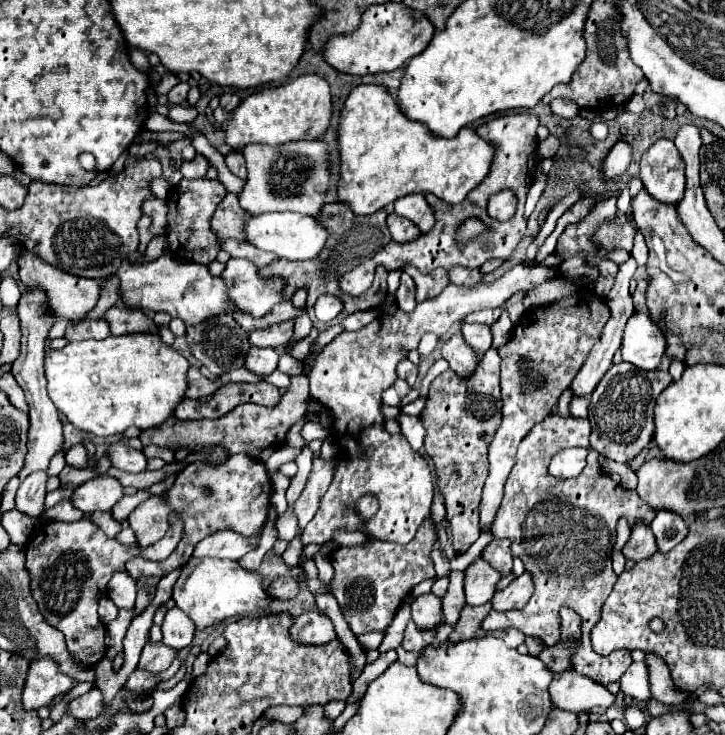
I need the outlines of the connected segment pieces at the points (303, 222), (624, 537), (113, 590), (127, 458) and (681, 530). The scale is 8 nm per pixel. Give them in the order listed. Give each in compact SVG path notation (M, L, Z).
M263 212L245 220L245 242L259 250L269 250L285 260L309 260L321 252L329 232L313 216L297 212Z
M621 518L619 520L619 524L617 524L617 542L615 542L615 550L617 552L621 552L623 550L623 546L627 544L627 540L629 540L629 524L627 524L627 520L625 518Z
M127 570L113 572L113 578L109 580L109 598L117 604L117 608L133 608L135 606L135 594L137 594L137 582L127 574Z
M115 442L107 448L105 456L111 460L111 464L119 470L125 472L143 472L147 466L147 458L143 456L143 452L131 448L129 444L123 442Z
M659 510L655 520L651 522L651 530L657 538L659 550L669 552L687 536L689 526L685 526L685 520L679 514L671 514L669 510Z

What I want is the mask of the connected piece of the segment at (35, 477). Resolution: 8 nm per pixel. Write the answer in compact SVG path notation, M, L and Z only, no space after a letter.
M46 471L35 472L23 480L23 484L17 490L17 506L15 510L19 510L25 516L31 518L39 518L45 510L45 494L47 494L46 482L48 476Z

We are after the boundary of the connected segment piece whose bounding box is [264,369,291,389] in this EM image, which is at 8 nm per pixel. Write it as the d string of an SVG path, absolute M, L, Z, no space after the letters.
M276 369L272 374L267 375L264 380L278 388L283 387L289 389L291 384L290 376L280 372L278 369Z

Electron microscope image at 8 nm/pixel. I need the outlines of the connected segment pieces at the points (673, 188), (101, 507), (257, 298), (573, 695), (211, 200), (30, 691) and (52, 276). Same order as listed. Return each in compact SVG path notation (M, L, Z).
M657 140L641 156L639 176L645 190L663 204L679 204L685 194L685 164L671 140Z
M103 474L77 486L73 490L71 502L81 512L97 512L97 510L105 512L111 510L111 506L119 502L121 496L123 496L123 486L115 478Z
M231 258L221 274L223 282L229 286L229 300L241 312L261 318L277 302L281 302L281 280L263 280L257 274L257 266L249 260Z
M575 670L553 674L553 682L549 684L549 696L553 708L569 712L591 710L593 706L611 708L617 702L617 698L605 686L593 682L591 678L585 678Z
M183 178L179 186L169 194L169 252L175 258L187 260L187 262L201 262L209 264L215 260L219 246L217 246L217 236L209 228L209 220L221 202L221 198L227 194L225 186L217 180L187 180Z
M41 658L29 666L23 706L25 710L39 710L41 706L49 706L57 696L67 694L71 688L73 680L65 678L51 658Z
M21 250L19 254L19 278L23 282L23 286L27 290L43 290L47 294L47 308L53 316L57 318L65 318L69 322L81 322L83 316L87 312L91 312L97 304L97 298L99 298L99 286L97 286L97 280L89 280L89 278L79 278L75 274L69 274L69 272L63 272L51 264L47 264L43 258L39 258L35 252L31 250Z

